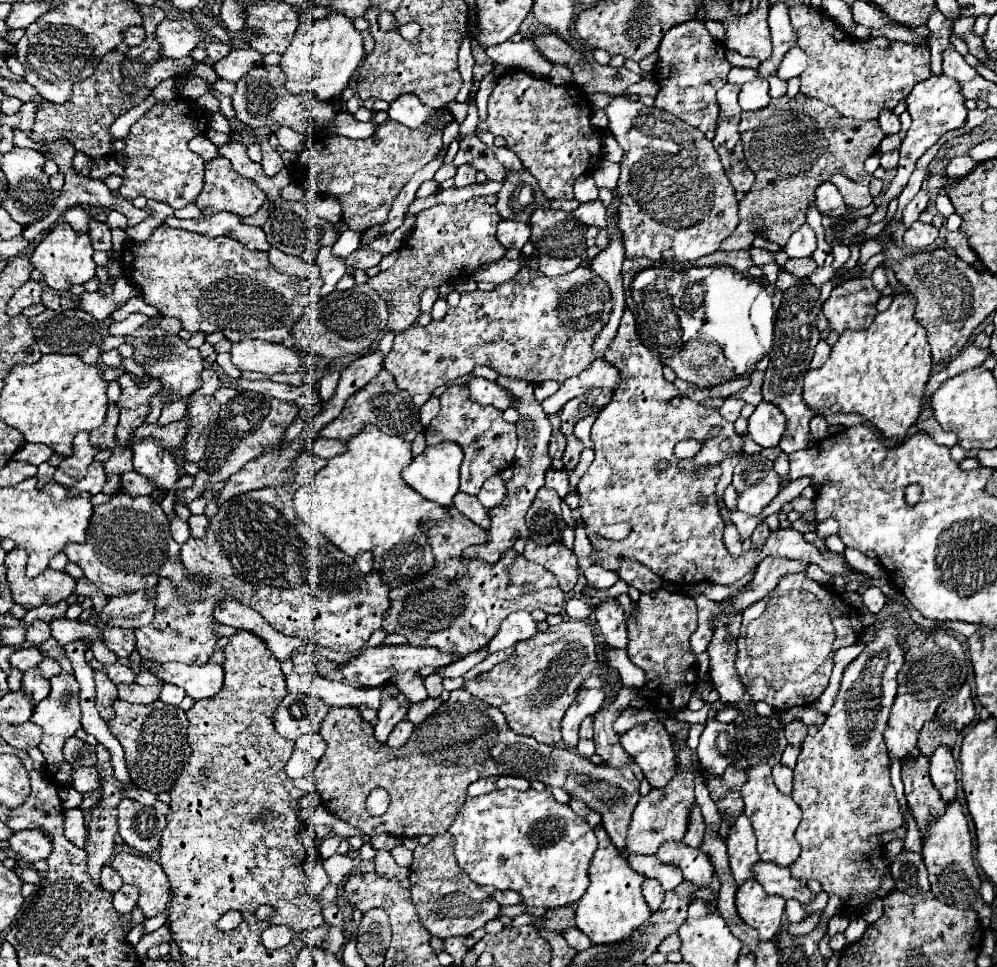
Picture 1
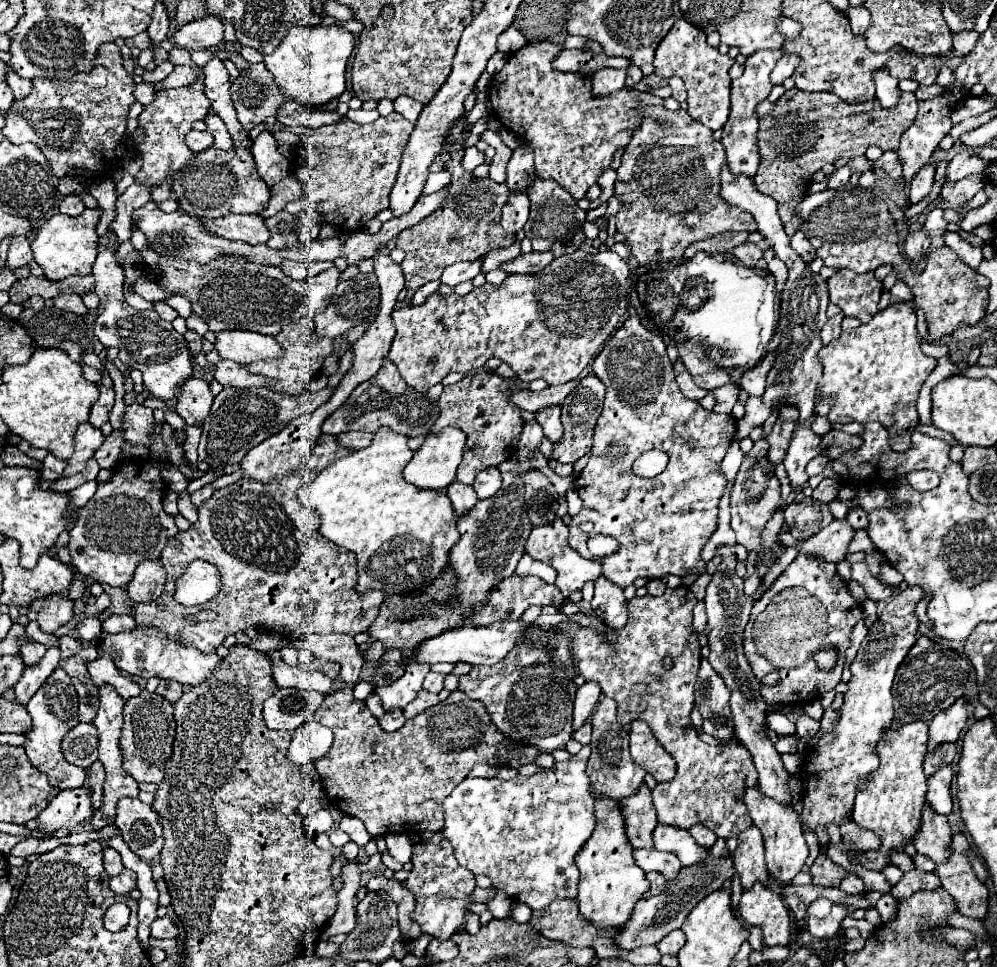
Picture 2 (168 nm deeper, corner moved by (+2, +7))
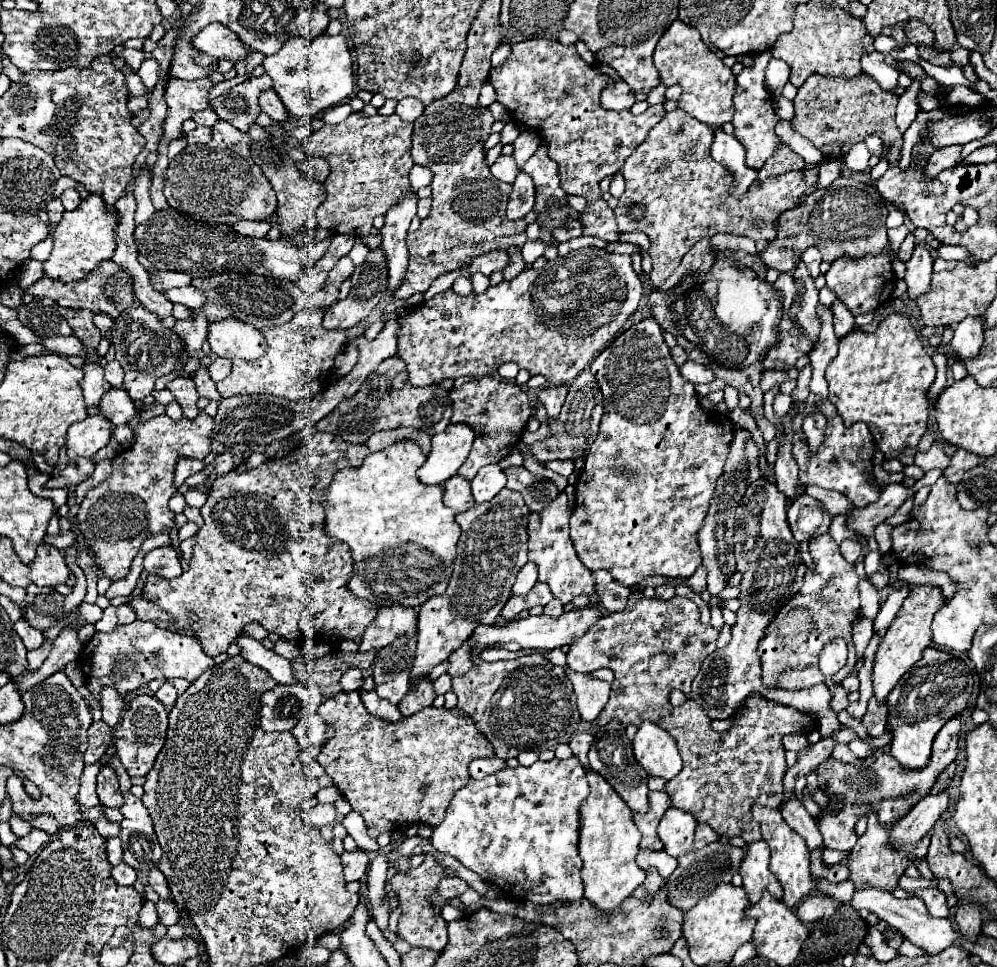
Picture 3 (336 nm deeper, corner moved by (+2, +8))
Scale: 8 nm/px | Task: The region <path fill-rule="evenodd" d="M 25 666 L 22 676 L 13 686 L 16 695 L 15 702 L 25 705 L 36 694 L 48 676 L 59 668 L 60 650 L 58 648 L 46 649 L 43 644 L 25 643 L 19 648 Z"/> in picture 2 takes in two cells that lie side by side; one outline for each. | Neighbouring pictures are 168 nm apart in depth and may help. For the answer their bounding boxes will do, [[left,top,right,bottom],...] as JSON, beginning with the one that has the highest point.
[[19,643,47,666],[13,648,60,705]]

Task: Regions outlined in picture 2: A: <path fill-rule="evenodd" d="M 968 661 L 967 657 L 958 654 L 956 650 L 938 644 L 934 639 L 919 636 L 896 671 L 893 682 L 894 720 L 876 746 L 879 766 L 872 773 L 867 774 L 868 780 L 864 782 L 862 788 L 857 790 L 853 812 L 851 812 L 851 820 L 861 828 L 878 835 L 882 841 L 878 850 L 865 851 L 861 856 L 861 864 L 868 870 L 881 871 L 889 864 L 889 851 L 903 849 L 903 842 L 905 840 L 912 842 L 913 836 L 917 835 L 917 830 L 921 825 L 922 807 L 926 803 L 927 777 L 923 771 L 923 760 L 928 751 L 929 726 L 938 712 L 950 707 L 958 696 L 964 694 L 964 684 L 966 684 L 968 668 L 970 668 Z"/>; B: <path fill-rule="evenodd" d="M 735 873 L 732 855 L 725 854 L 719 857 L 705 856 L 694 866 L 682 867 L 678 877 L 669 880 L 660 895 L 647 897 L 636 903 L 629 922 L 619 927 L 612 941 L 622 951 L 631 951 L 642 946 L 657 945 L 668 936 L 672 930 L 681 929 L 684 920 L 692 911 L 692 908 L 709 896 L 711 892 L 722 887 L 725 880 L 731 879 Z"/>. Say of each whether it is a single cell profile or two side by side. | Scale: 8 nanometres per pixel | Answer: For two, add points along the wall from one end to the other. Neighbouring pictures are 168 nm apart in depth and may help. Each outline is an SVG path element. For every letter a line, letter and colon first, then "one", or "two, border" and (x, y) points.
A: one
B: one

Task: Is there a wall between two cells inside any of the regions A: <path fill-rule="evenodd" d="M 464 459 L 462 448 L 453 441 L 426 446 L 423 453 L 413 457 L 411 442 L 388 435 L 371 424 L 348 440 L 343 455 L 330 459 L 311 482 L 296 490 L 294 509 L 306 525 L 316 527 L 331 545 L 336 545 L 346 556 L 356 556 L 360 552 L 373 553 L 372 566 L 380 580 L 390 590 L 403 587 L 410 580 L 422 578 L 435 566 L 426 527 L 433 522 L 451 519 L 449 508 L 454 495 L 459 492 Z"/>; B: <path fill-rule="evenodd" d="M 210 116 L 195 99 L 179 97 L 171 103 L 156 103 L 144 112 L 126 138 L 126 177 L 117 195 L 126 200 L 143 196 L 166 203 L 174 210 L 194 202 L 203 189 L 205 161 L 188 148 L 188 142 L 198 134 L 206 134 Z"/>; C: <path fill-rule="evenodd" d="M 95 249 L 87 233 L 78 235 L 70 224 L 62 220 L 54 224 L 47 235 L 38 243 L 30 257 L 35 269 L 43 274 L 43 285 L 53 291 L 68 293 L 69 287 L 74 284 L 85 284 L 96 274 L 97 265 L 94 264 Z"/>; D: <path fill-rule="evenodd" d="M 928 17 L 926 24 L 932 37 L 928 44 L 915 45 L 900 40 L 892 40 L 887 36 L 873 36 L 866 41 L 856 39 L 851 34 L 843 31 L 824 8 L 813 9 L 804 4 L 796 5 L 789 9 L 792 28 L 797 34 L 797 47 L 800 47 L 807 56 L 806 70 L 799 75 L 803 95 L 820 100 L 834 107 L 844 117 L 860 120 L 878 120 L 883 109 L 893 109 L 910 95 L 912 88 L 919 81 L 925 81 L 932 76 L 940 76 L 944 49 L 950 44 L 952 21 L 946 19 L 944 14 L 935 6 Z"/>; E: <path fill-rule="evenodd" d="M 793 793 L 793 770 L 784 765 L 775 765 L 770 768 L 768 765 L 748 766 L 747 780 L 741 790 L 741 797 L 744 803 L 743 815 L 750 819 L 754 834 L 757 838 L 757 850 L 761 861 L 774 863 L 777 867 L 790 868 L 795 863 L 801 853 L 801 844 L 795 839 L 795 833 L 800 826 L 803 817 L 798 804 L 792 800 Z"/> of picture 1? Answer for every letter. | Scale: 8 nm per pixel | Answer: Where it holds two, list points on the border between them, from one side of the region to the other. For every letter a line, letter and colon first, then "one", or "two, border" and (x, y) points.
A: two, border (413, 457), (400, 472), (400, 476), (424, 497), (448, 508)
B: one
C: one
D: two, border (928, 44), (930, 53), (929, 68), (933, 75)
E: two, border (772, 768), (770, 773), (774, 784), (783, 793), (790, 796)

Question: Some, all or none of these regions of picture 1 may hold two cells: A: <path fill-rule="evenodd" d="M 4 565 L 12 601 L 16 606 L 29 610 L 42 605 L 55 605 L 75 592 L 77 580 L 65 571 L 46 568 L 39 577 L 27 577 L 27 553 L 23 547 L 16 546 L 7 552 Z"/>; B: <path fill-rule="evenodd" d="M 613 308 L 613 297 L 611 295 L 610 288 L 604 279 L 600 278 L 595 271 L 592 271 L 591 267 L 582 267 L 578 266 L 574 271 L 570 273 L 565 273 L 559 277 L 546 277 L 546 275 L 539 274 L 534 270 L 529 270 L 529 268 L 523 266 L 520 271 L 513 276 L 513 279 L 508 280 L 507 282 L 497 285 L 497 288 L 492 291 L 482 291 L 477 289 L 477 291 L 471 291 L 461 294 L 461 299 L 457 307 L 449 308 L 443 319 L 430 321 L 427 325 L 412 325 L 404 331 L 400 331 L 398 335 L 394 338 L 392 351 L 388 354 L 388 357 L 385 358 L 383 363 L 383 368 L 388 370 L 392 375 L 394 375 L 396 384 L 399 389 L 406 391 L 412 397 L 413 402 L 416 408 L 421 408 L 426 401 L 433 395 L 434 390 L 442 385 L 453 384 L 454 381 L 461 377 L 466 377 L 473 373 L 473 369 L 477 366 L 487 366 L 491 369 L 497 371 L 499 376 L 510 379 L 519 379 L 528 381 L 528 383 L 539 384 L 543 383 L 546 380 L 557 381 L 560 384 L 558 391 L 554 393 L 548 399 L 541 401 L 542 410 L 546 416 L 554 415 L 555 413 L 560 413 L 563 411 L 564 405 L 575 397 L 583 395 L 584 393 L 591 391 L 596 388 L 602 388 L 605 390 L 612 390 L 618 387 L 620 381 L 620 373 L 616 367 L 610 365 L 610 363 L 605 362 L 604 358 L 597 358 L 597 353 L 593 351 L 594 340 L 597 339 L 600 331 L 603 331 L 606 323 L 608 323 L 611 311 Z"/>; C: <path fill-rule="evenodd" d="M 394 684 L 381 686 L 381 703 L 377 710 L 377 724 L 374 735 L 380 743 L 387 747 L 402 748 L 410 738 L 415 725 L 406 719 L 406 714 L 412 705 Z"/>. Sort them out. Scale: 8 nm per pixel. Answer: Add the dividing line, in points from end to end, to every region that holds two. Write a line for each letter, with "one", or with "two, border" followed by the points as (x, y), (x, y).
A: one
B: two, border (596, 358), (576, 376), (572, 376), (560, 384)
C: two, border (405, 718), (402, 718), (391, 729), (385, 743)

